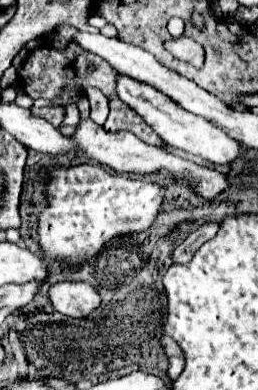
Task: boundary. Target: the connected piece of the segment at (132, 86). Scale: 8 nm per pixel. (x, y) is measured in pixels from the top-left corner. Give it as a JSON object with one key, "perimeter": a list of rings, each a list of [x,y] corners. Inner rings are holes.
{"perimeter":[[[118,76],[116,82],[116,94],[118,98],[130,106],[138,116],[142,116],[142,120],[164,140],[164,144],[180,148],[188,154],[200,156],[212,164],[228,164],[232,162],[238,154],[240,154],[240,144],[236,140],[232,140],[230,136],[226,136],[220,128],[216,128],[214,124],[210,124],[206,118],[198,118],[196,114],[180,108],[176,102],[172,102],[168,96],[164,96],[162,92],[158,92],[156,88],[128,78],[128,76]]]}

